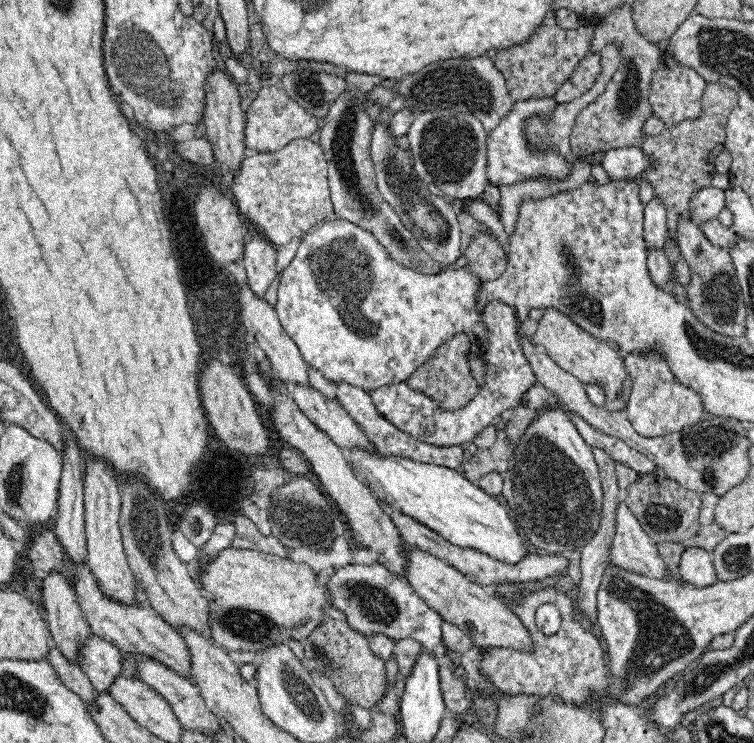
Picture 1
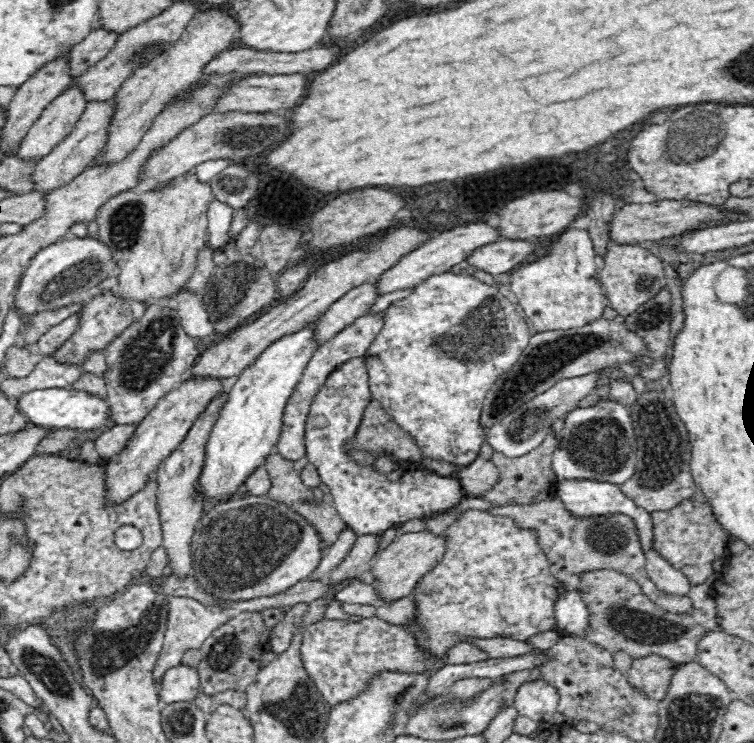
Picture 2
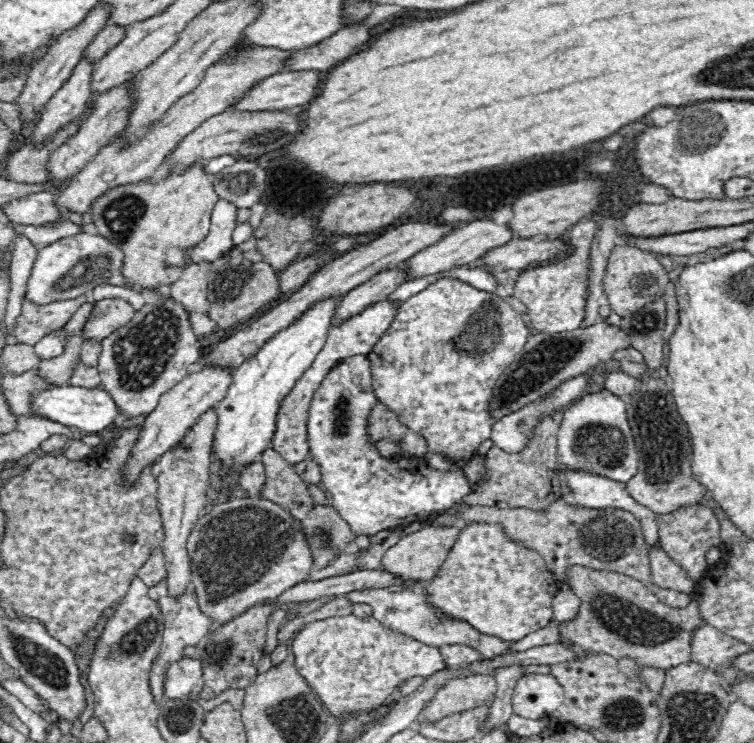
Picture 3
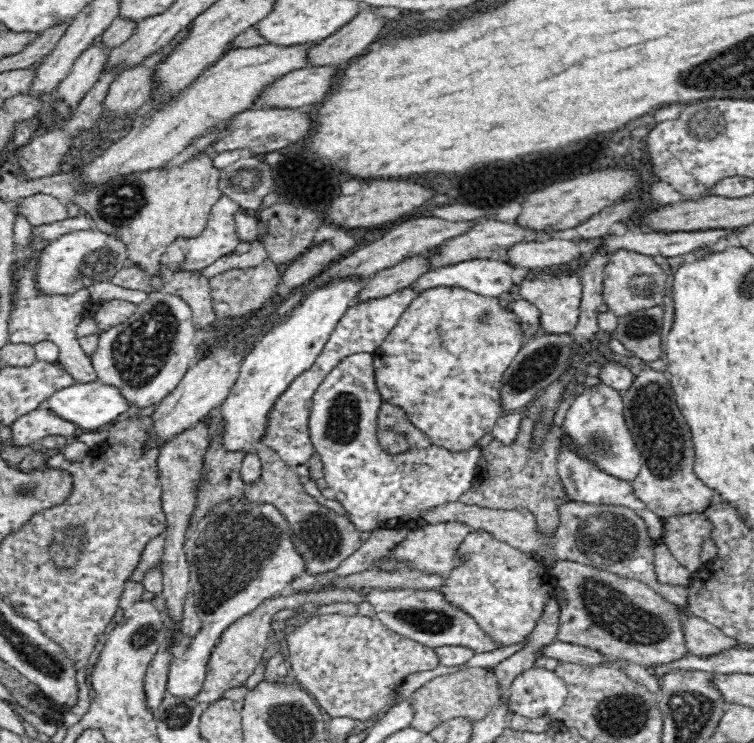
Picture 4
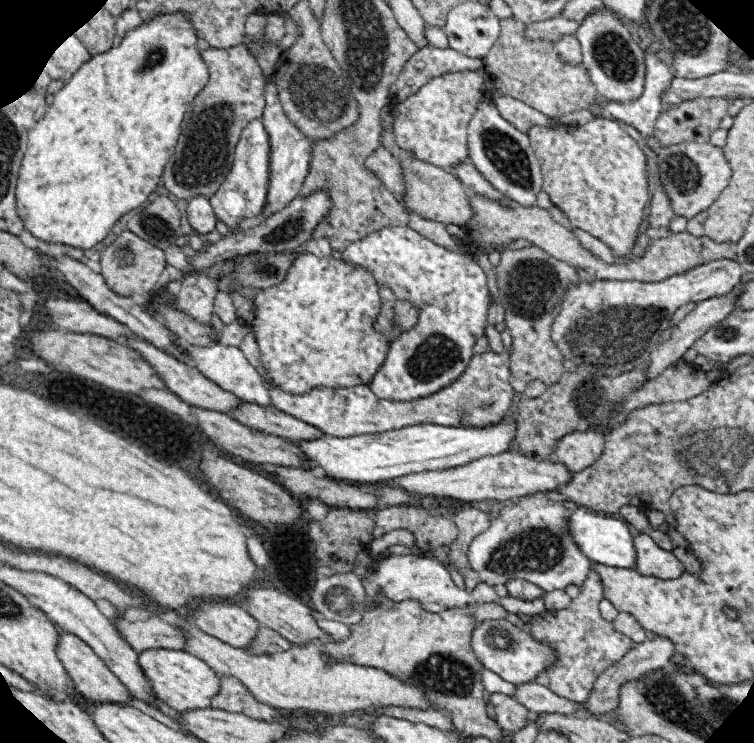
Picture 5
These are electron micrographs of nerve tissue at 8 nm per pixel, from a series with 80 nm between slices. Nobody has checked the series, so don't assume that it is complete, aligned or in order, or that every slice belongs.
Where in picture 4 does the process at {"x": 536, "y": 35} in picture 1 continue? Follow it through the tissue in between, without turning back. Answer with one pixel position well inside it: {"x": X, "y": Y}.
{"x": 683, "y": 536}

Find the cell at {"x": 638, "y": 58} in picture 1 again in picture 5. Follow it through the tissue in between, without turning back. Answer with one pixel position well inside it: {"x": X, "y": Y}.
{"x": 370, "y": 47}

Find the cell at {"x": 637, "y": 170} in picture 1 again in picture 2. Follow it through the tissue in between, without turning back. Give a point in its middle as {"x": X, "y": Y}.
{"x": 571, "y": 612}

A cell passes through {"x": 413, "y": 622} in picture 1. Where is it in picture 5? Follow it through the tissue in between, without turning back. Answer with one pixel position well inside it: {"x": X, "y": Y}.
{"x": 529, "y": 540}

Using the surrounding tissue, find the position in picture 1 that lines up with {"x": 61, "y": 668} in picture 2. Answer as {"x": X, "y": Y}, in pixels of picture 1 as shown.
{"x": 680, "y": 681}

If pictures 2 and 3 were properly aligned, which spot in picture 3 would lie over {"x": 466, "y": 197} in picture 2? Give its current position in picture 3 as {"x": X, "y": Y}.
{"x": 466, "y": 197}

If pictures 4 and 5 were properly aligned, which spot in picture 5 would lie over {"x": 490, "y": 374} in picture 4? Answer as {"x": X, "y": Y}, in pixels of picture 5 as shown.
{"x": 295, "y": 294}

